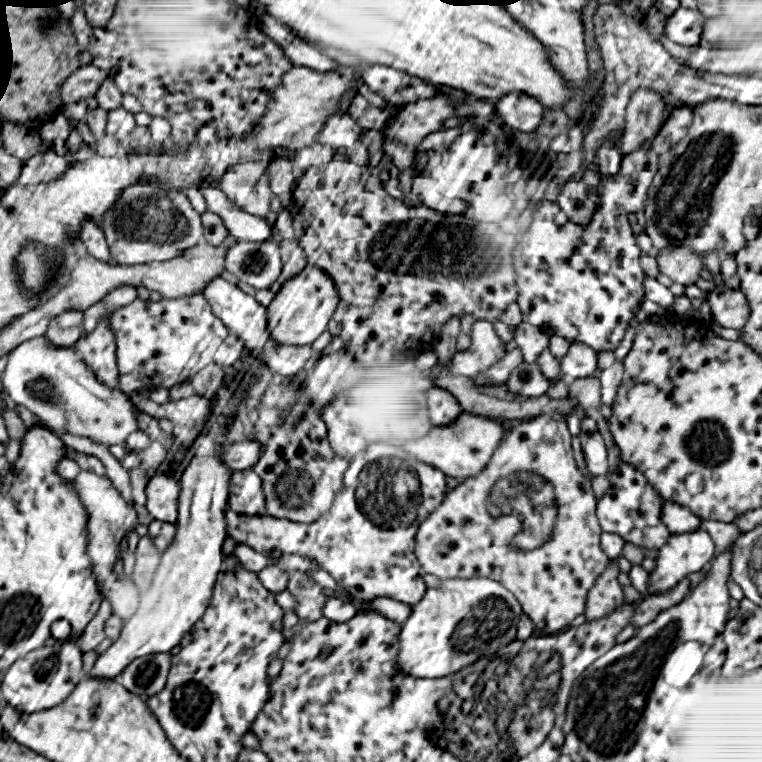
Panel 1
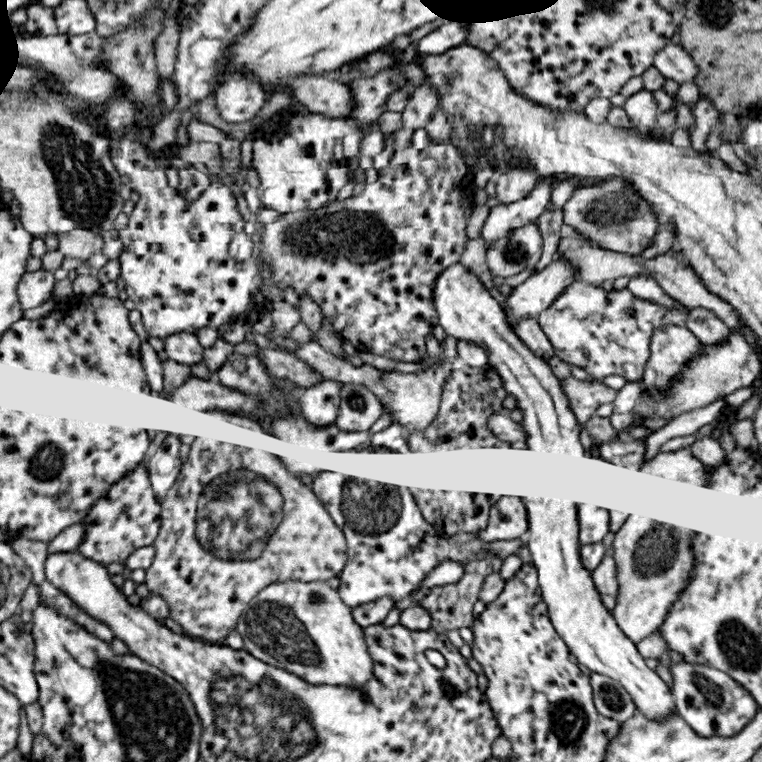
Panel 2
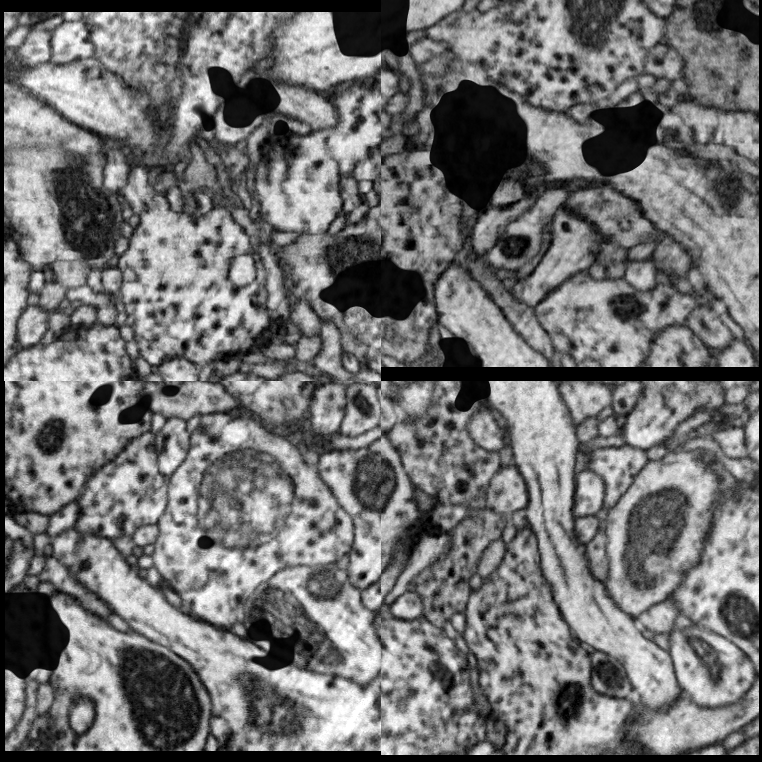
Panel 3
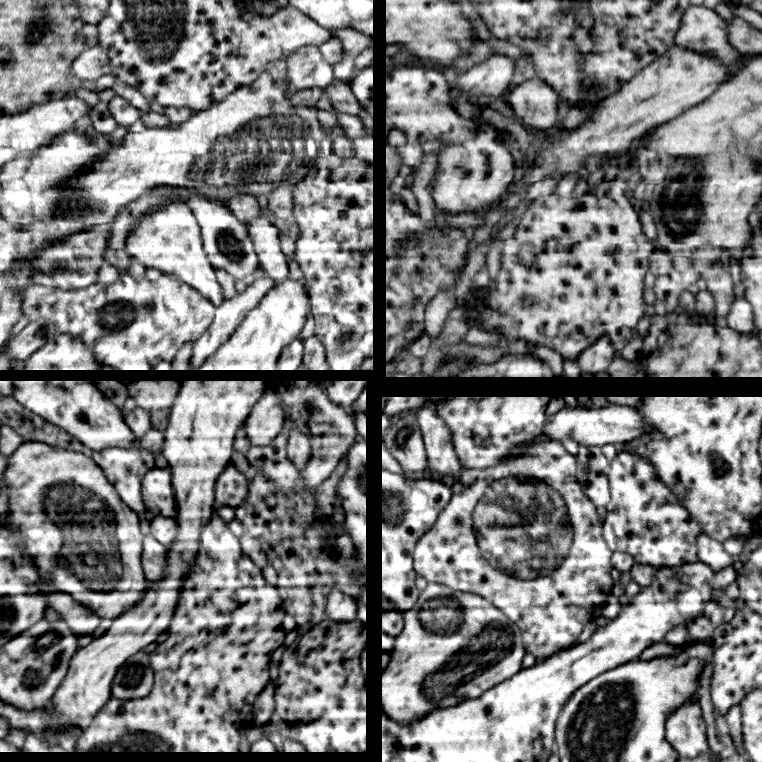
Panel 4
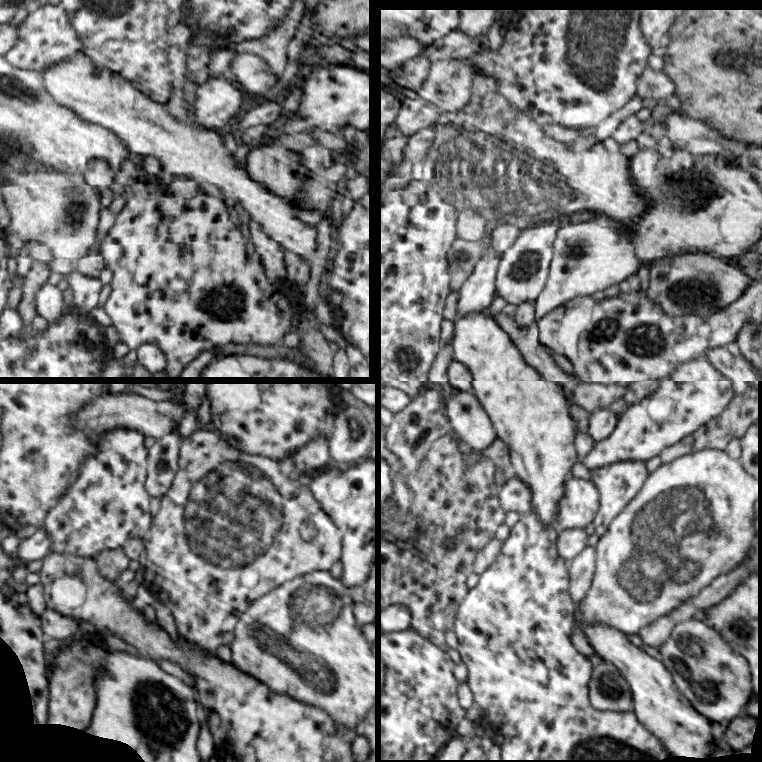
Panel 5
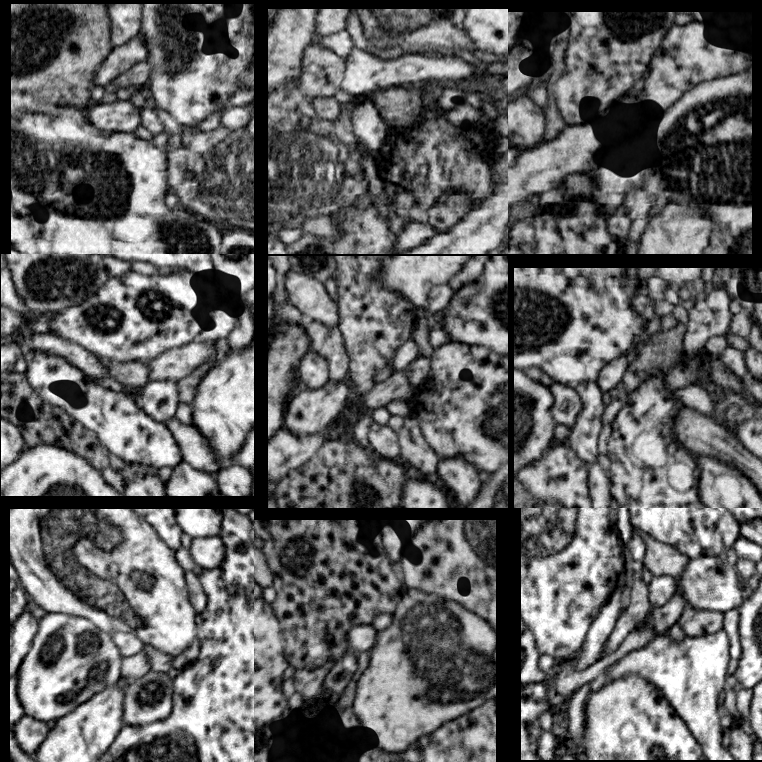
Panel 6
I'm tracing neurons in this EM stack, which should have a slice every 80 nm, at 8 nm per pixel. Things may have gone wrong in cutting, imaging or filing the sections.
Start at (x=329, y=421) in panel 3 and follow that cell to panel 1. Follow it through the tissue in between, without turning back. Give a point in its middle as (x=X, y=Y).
(x=443, y=408)

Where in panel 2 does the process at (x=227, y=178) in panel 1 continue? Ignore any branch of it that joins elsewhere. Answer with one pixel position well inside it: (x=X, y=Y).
(x=516, y=184)

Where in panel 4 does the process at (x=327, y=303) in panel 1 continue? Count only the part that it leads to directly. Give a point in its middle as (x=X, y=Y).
(x=216, y=397)

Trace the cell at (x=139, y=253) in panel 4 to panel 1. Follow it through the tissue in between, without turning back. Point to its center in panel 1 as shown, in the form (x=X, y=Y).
(x=240, y=312)

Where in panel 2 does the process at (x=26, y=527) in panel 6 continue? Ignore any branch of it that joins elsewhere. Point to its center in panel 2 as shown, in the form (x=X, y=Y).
(x=652, y=552)

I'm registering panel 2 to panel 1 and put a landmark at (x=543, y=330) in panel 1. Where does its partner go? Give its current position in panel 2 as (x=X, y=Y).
(x=220, y=316)

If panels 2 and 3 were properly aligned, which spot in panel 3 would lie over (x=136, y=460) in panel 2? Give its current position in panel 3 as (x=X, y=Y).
(x=143, y=435)

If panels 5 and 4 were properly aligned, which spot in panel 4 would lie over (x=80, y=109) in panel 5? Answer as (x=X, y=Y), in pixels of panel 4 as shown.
(x=673, y=108)

